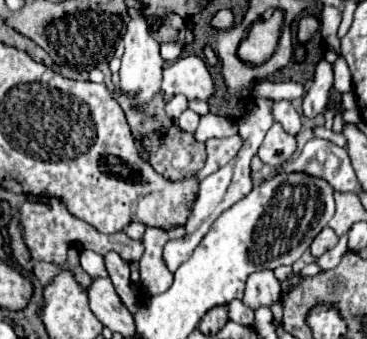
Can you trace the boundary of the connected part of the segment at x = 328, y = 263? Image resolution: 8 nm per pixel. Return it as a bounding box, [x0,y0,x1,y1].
[317,235,351,271]

